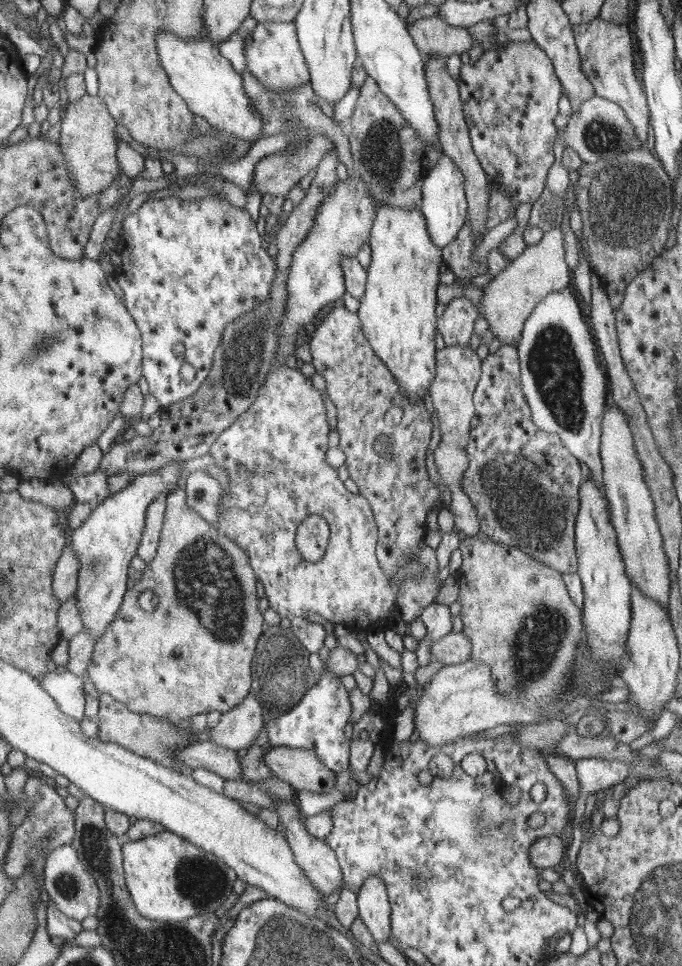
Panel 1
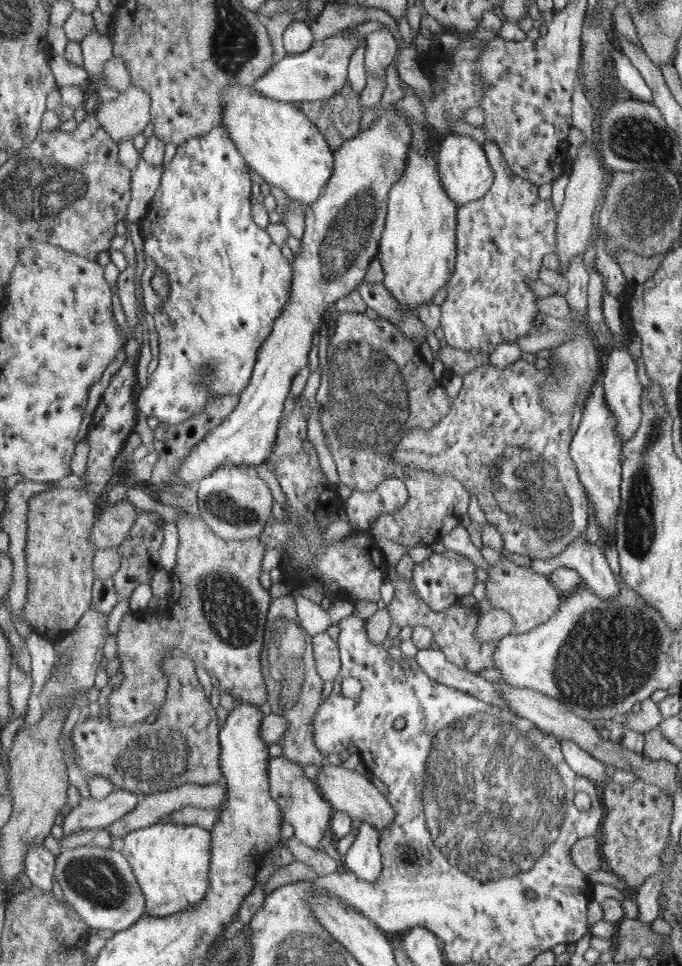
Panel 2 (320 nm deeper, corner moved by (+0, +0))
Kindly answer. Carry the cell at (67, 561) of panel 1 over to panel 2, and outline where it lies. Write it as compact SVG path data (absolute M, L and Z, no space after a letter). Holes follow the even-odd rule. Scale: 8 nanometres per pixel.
M124 499L103 508L91 530L92 548L97 551L118 548L140 518L142 514L138 508Z

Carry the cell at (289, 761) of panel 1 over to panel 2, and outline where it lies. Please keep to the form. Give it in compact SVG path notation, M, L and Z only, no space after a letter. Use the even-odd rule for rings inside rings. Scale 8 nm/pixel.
M326 760L319 765L316 784L319 785L319 792L332 804L332 808L362 823L370 824L377 830L387 828L395 820L395 809L392 808L391 802L372 784L370 778L356 771L344 769L342 766L332 766Z

